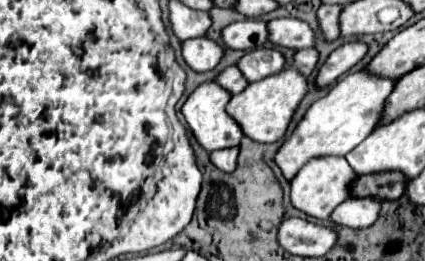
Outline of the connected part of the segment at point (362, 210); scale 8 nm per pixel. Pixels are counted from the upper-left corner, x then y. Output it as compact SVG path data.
M347 198L341 202L341 206L337 206L337 210L333 210L331 222L335 226L347 226L353 230L369 228L377 220L379 208L381 204L373 202L373 198Z

